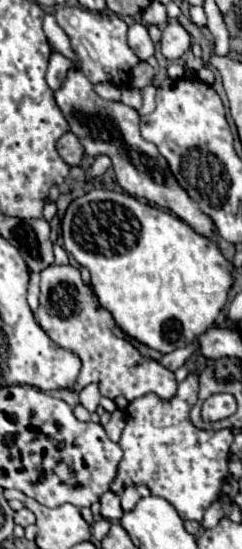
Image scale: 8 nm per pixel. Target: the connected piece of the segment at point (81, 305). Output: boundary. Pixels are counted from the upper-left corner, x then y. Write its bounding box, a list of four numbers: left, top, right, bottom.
[35,265,177,403]

